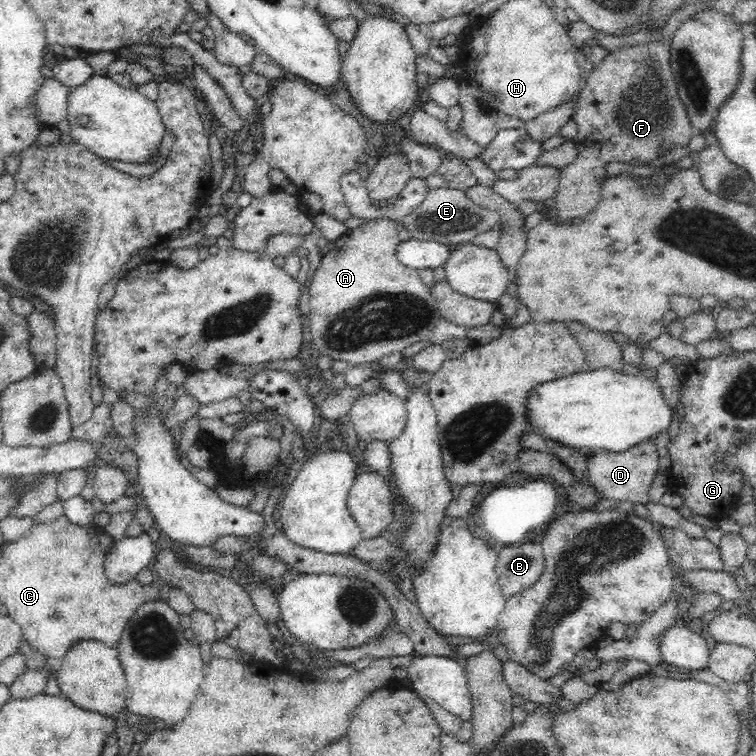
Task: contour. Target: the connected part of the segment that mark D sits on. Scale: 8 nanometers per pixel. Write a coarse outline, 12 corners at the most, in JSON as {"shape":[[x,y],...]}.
{"shape":[[650,440],[596,450],[586,479],[598,495],[645,506],[658,474]]}

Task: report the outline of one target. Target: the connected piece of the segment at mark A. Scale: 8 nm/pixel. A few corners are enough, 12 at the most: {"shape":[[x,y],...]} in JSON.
{"shape":[[367,221],[321,258],[306,321],[349,367],[429,339],[441,314]]}

